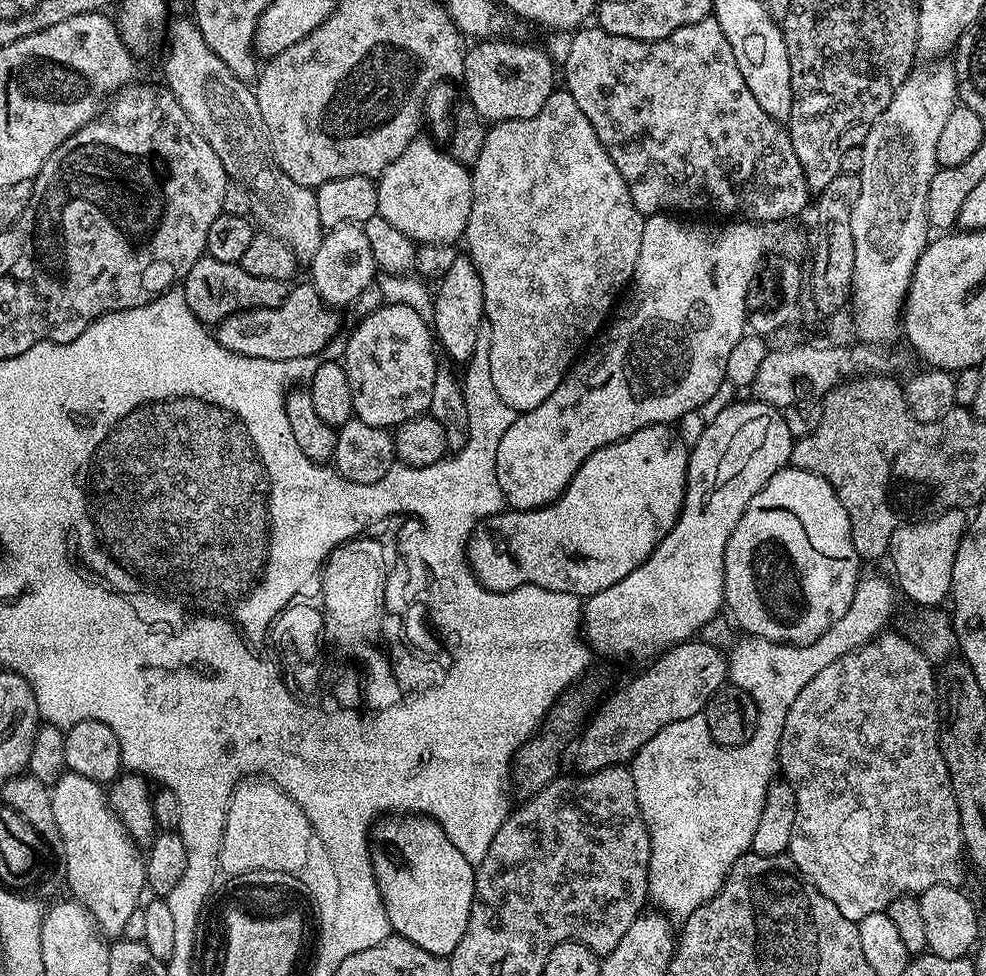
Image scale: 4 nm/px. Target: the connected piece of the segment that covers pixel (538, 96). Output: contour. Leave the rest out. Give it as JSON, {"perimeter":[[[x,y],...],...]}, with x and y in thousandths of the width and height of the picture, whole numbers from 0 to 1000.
{"perimeter":[[[515,39],[489,41],[480,44],[471,54],[469,85],[475,93],[474,106],[485,113],[492,125],[542,121],[562,93],[560,61],[550,50],[539,49],[535,45],[518,45]]]}

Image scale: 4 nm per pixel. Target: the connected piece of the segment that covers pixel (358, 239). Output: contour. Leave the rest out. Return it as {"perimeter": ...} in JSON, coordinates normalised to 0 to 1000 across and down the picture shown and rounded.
{"perimeter":[[[352,230],[332,235],[323,256],[313,269],[314,289],[319,293],[325,306],[334,315],[344,316],[363,306],[375,293],[383,274],[377,253],[363,230]]]}

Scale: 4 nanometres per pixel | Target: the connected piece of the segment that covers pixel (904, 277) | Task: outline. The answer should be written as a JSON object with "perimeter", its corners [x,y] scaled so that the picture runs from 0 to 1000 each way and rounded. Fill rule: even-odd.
{"perimeter":[[[945,64],[942,70],[933,70],[930,69],[926,72],[923,77],[917,81],[915,84],[915,88],[911,88],[911,92],[907,96],[907,100],[903,100],[903,109],[899,109],[899,113],[895,113],[895,117],[890,117],[890,121],[888,124],[884,126],[882,129],[882,133],[878,137],[878,141],[876,142],[876,147],[874,149],[874,172],[871,176],[872,182],[872,194],[870,195],[870,203],[866,207],[866,211],[864,212],[864,218],[862,219],[862,240],[866,240],[866,285],[864,286],[864,305],[862,308],[863,316],[862,321],[864,320],[864,332],[868,335],[868,344],[867,347],[869,349],[878,351],[878,352],[891,352],[894,355],[904,353],[905,348],[913,348],[915,344],[915,317],[917,314],[917,307],[921,304],[921,298],[923,297],[923,289],[925,288],[925,282],[927,281],[927,273],[931,273],[931,264],[935,264],[935,260],[937,259],[937,253],[943,249],[943,241],[941,242],[941,238],[943,239],[943,231],[941,228],[941,220],[939,219],[939,199],[943,195],[943,182],[947,182],[947,178],[950,174],[949,167],[949,159],[951,158],[951,141],[955,138],[955,132],[957,132],[957,128],[961,122],[963,122],[963,117],[970,112],[972,109],[972,95],[970,92],[970,72],[969,69],[965,65],[961,66],[947,66],[951,64]]]}

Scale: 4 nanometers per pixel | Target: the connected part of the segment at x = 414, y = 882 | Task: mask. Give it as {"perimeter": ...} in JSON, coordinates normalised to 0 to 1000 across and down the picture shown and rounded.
{"perimeter":[[[395,834],[382,840],[375,849],[373,870],[377,880],[379,900],[383,904],[383,912],[387,916],[387,924],[391,928],[391,936],[396,941],[399,956],[420,965],[420,969],[428,969],[428,973],[436,973],[436,977],[441,980],[451,982],[457,980],[458,974],[465,969],[465,965],[469,965],[469,957],[473,957],[473,949],[477,945],[477,928],[481,924],[481,912],[483,911],[483,890],[481,886],[469,875],[469,871],[465,871],[465,867],[460,867],[460,863],[456,863],[456,859],[452,859],[452,852],[448,850],[445,842],[432,836]]]}

